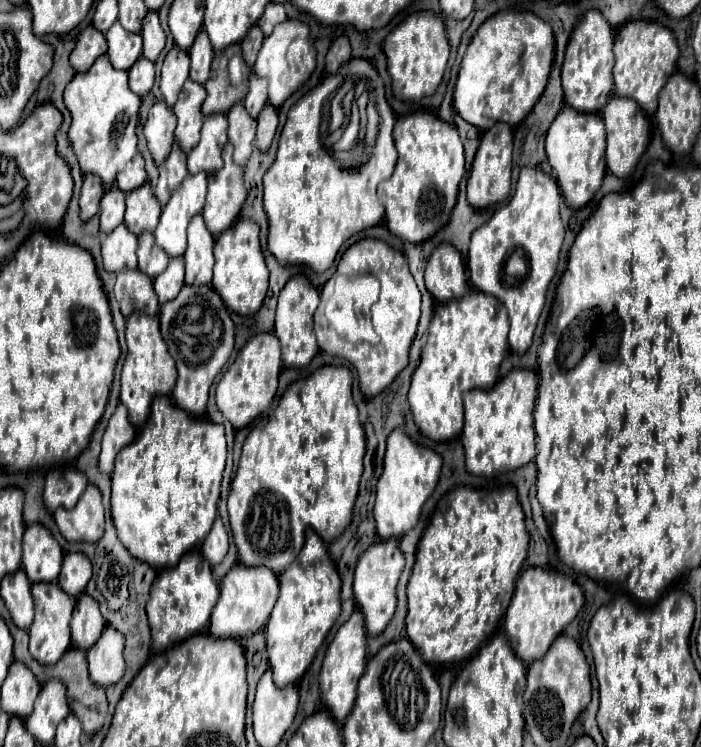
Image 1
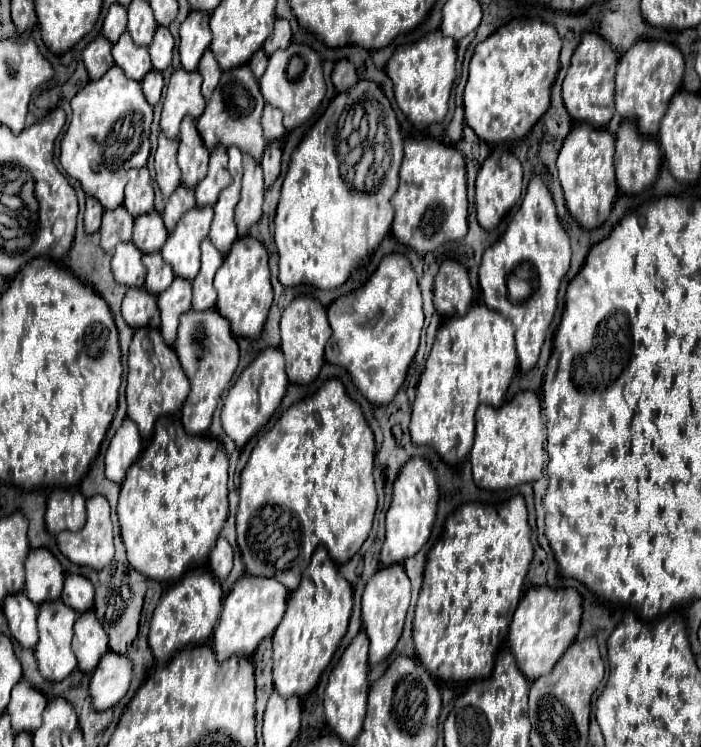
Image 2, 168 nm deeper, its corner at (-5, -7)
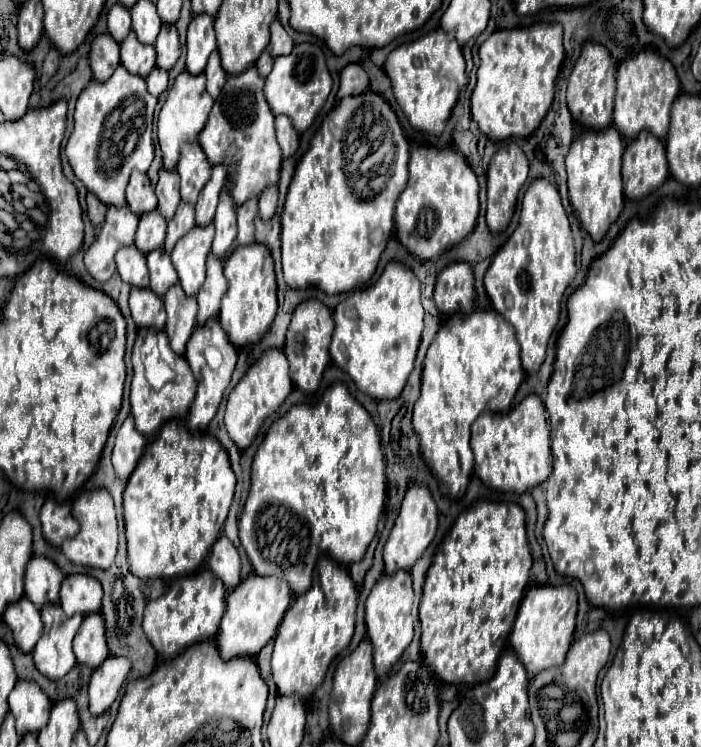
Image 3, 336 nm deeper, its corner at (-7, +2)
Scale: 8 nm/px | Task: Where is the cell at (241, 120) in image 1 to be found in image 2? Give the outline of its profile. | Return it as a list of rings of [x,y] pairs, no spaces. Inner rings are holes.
[[[249,155],[243,157],[243,189],[241,189],[241,199],[235,209],[235,223],[237,223],[237,233],[239,239],[249,235],[249,229],[261,219],[263,215],[263,171],[249,159]]]

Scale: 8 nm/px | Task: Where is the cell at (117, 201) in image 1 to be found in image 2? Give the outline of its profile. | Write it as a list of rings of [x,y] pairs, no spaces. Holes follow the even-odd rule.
[[[125,207],[105,211],[101,225],[101,249],[111,253],[119,241],[131,241],[133,221],[135,219],[125,211]]]

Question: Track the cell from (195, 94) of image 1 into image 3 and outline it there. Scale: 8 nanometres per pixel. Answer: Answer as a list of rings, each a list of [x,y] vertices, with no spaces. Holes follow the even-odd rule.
[[[187,142],[181,148],[181,160],[177,164],[177,172],[181,176],[181,198],[189,204],[197,202],[197,196],[205,182],[209,180],[211,164],[205,158],[199,142]]]

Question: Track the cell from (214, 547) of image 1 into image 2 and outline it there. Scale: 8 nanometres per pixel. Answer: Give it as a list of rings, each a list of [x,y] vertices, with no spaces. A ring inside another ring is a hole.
[[[219,537],[219,539],[217,539],[217,545],[215,545],[215,549],[211,551],[211,555],[209,555],[209,565],[211,565],[211,569],[213,569],[213,575],[215,575],[219,581],[227,579],[227,575],[231,573],[231,569],[233,569],[233,549],[231,549],[231,545],[227,543],[225,537]]]

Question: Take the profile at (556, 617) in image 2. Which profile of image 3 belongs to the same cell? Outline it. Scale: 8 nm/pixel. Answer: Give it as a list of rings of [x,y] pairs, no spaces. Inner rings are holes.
[[[533,586],[527,590],[513,630],[511,630],[511,646],[515,648],[517,658],[523,662],[527,674],[533,678],[543,670],[561,666],[565,662],[567,650],[573,642],[575,632],[575,616],[577,616],[577,592],[573,586]]]

